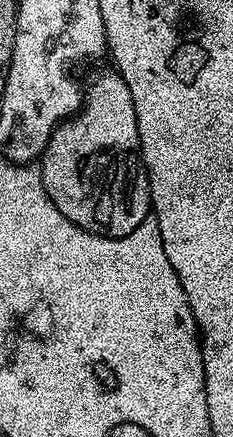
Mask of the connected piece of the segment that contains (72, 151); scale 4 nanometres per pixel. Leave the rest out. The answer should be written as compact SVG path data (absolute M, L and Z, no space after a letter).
M109 70L109 72L102 73L101 76L94 77L89 84L86 84L80 111L75 116L65 120L64 123L59 124L54 130L50 142L44 147L44 155L39 161L38 167L40 169L40 180L46 186L46 194L50 194L54 206L58 206L58 210L62 210L62 214L66 214L66 218L70 222L74 222L74 226L78 226L87 232L93 232L95 236L129 236L150 215L152 199L148 193L148 173L144 167L144 161L140 159L138 118L134 114L134 98L130 98L130 90L119 72Z

